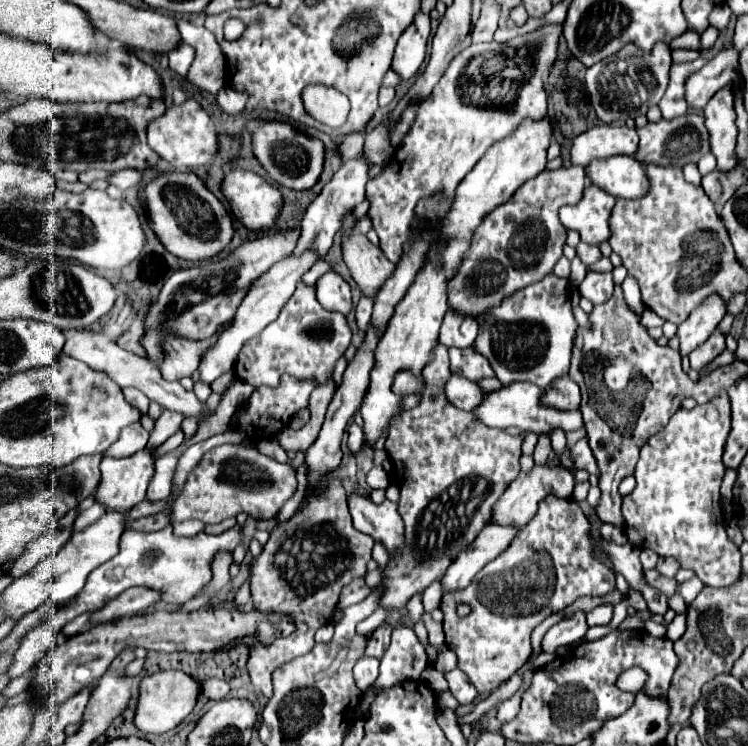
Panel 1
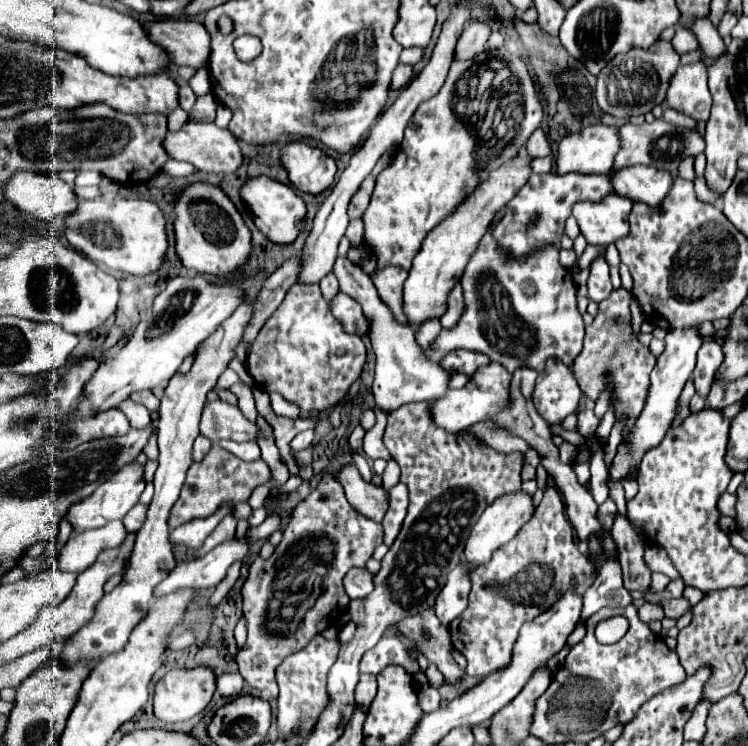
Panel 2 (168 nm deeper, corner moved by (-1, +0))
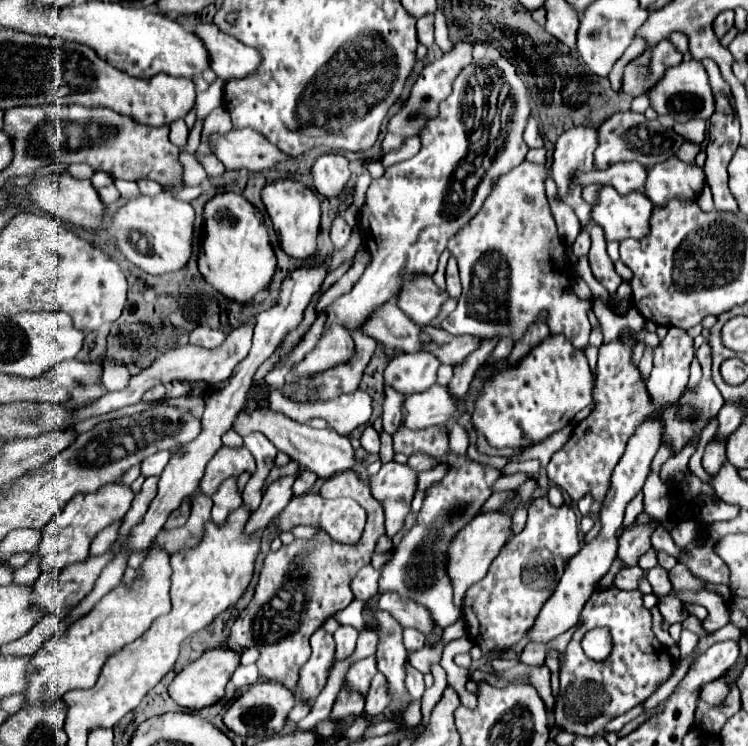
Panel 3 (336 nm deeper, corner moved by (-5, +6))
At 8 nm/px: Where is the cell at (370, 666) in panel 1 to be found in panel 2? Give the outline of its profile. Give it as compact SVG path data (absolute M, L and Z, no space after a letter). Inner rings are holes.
M361 676L359 684L357 684L357 690L355 690L355 702L357 706L367 712L369 710L369 704L373 702L377 694L377 680L375 676Z

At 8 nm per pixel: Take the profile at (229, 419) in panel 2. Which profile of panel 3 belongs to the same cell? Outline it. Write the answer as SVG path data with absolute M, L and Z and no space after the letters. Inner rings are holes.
M255 408L251 414L239 412L239 416L235 418L233 430L241 436L247 436L251 432L261 432L265 434L277 450L289 454L295 462L307 466L311 472L315 472L321 478L329 478L331 474L339 472L339 470L351 470L355 474L359 474L359 478L363 480L363 484L369 486L369 474L367 468L363 468L357 460L355 460L355 450L349 442L347 436L339 436L335 430L325 428L325 430L313 430L309 424L297 424L295 420L291 420L289 416L285 416L283 412L273 412L269 408Z

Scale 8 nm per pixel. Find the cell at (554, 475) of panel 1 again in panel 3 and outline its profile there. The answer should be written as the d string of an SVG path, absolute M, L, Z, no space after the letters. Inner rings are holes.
M501 510L497 512L481 512L479 516L475 516L451 542L449 548L449 558L447 558L447 574L453 582L453 590L455 590L455 604L461 606L463 604L463 596L467 592L467 588L471 584L475 584L477 580L481 580L487 574L487 568L491 564L491 560L499 554L501 546L513 536L513 518L511 514L505 514Z

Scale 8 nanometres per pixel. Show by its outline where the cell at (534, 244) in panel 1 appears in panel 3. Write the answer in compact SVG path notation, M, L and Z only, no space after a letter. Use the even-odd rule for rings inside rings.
M619 162L605 170L591 170L591 172L579 172L575 180L571 180L571 190L589 184L601 184L601 186L613 186L619 194L627 194L633 190L643 190L645 184L645 168L635 162Z

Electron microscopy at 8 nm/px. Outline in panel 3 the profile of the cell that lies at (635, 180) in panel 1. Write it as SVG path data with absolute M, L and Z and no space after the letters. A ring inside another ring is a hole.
M679 158L675 162L667 160L647 168L645 194L657 206L665 206L669 200L697 200L705 182L703 168L697 164L683 164Z

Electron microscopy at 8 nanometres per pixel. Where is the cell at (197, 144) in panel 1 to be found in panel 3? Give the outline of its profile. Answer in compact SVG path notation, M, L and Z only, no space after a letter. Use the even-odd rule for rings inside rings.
M251 128L229 130L227 134L209 136L211 152L223 162L227 170L267 170L279 160L287 158L277 146L269 144L259 132Z

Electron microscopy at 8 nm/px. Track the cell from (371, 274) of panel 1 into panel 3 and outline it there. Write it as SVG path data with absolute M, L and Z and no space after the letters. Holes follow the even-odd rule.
M419 276L419 280L411 280L411 284L403 288L397 306L403 308L403 312L415 320L415 324L427 324L437 316L447 298L447 292L441 292L429 276Z

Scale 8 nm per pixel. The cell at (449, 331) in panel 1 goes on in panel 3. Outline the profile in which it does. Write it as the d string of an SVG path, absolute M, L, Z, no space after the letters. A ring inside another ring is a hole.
M453 256L447 262L447 292L449 292L449 298L455 298L455 300L461 296L459 270L457 270L457 260Z

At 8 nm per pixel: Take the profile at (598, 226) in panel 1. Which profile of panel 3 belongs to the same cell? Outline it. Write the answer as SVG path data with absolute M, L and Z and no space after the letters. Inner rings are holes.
M603 186L597 192L591 218L605 230L605 240L641 238L647 234L653 202L643 192L619 196L615 188Z

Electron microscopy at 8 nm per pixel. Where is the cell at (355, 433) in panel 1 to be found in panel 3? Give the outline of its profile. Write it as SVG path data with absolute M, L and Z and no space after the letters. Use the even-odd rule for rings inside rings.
M367 426L361 434L361 446L369 452L369 454L377 454L379 452L379 432L373 426Z

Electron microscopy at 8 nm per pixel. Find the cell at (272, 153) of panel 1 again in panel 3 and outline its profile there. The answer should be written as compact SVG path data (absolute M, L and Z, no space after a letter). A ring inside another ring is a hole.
M323 154L315 160L311 166L313 186L319 194L333 198L339 196L345 190L345 184L349 182L349 162L341 154Z

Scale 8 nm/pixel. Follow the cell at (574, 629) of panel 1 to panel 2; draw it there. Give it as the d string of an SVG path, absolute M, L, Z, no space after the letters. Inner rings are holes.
M607 556L599 568L595 582L583 594L581 618L587 620L591 614L595 614L597 610L605 606L615 608L615 606L627 606L631 602L633 598L623 586L623 574L621 574L619 560L615 556Z

